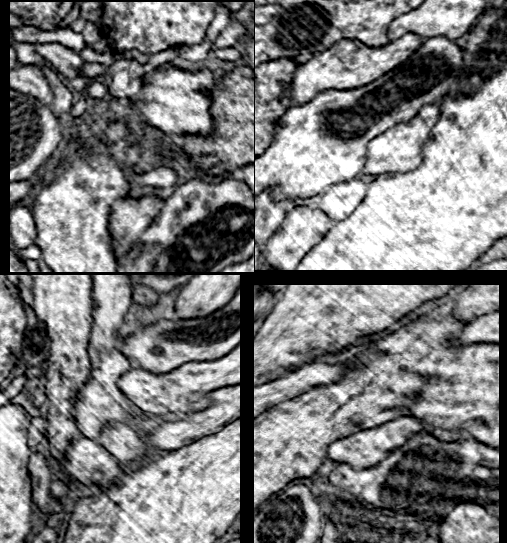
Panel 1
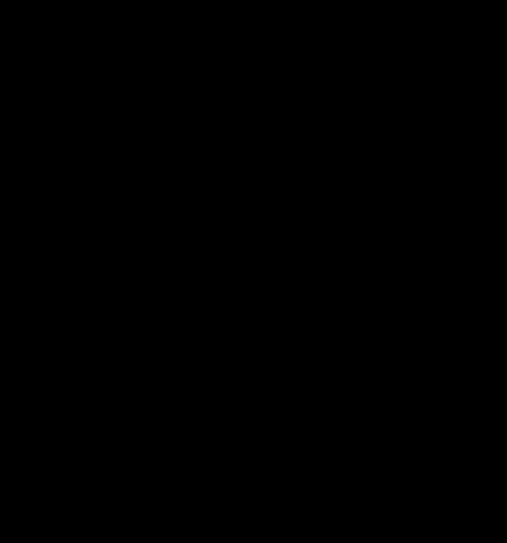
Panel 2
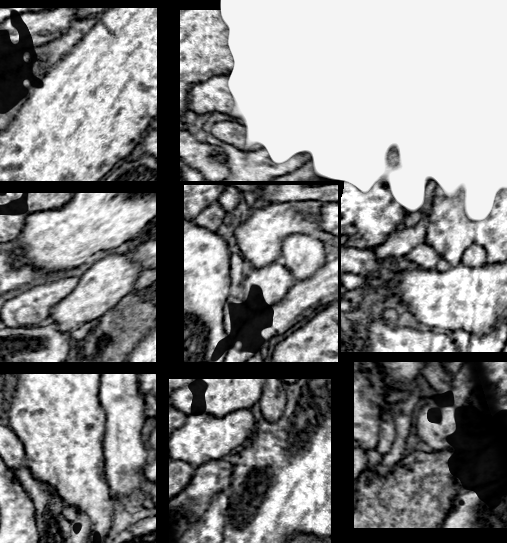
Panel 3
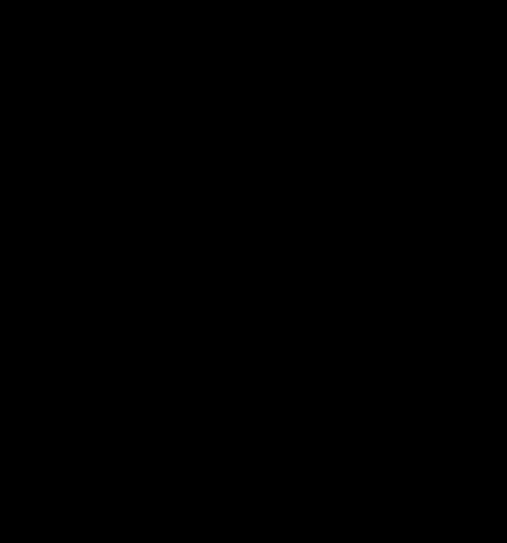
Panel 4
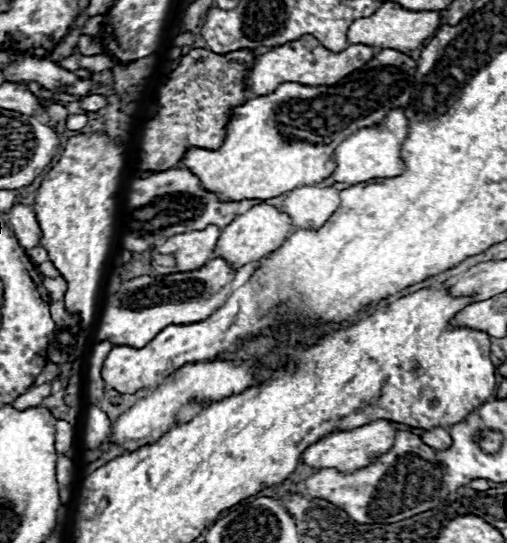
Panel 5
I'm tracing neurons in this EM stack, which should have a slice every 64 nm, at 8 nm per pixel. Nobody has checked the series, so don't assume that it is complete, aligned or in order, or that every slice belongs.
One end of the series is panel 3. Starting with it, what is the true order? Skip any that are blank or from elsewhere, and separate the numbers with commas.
3, 5, 1

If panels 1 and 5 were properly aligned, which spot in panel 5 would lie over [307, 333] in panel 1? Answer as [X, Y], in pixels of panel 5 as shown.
[281, 315]

